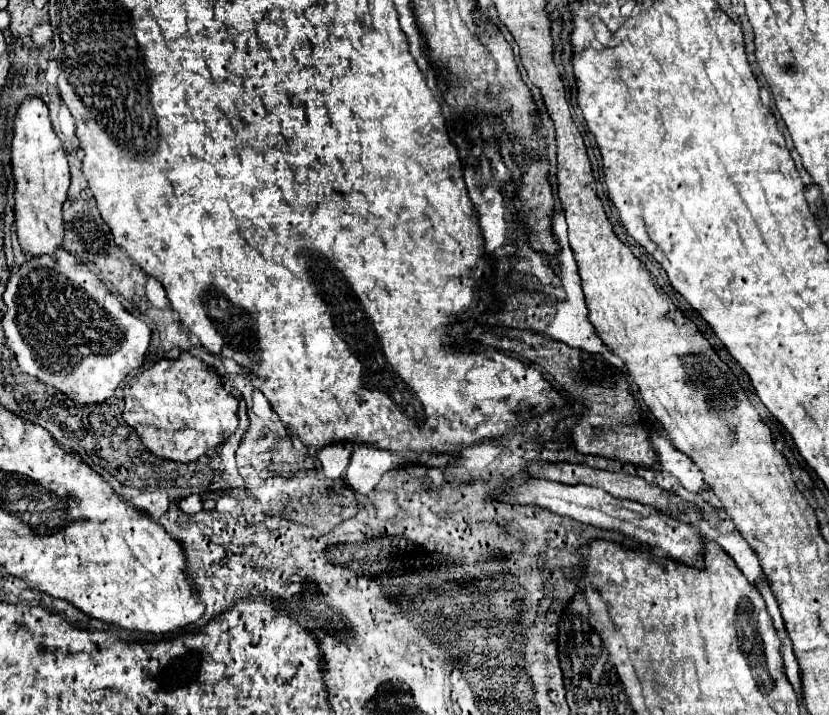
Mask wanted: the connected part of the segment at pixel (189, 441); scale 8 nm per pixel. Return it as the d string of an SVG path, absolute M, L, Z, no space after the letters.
M181 353L179 359L161 359L151 369L141 371L131 379L129 385L123 387L123 397L123 421L137 431L147 451L151 451L155 457L177 463L191 463L197 461L201 455L211 453L217 445L225 443L225 439L233 435L239 425L237 399L223 389L221 377L215 369L207 367L201 359L193 357L191 353Z

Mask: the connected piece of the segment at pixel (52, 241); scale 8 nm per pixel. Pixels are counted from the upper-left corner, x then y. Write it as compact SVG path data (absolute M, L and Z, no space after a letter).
M27 99L15 117L15 137L11 145L11 165L15 177L15 225L21 251L31 257L55 255L63 245L63 203L69 189L69 165L65 149L55 135L47 105L41 99Z

